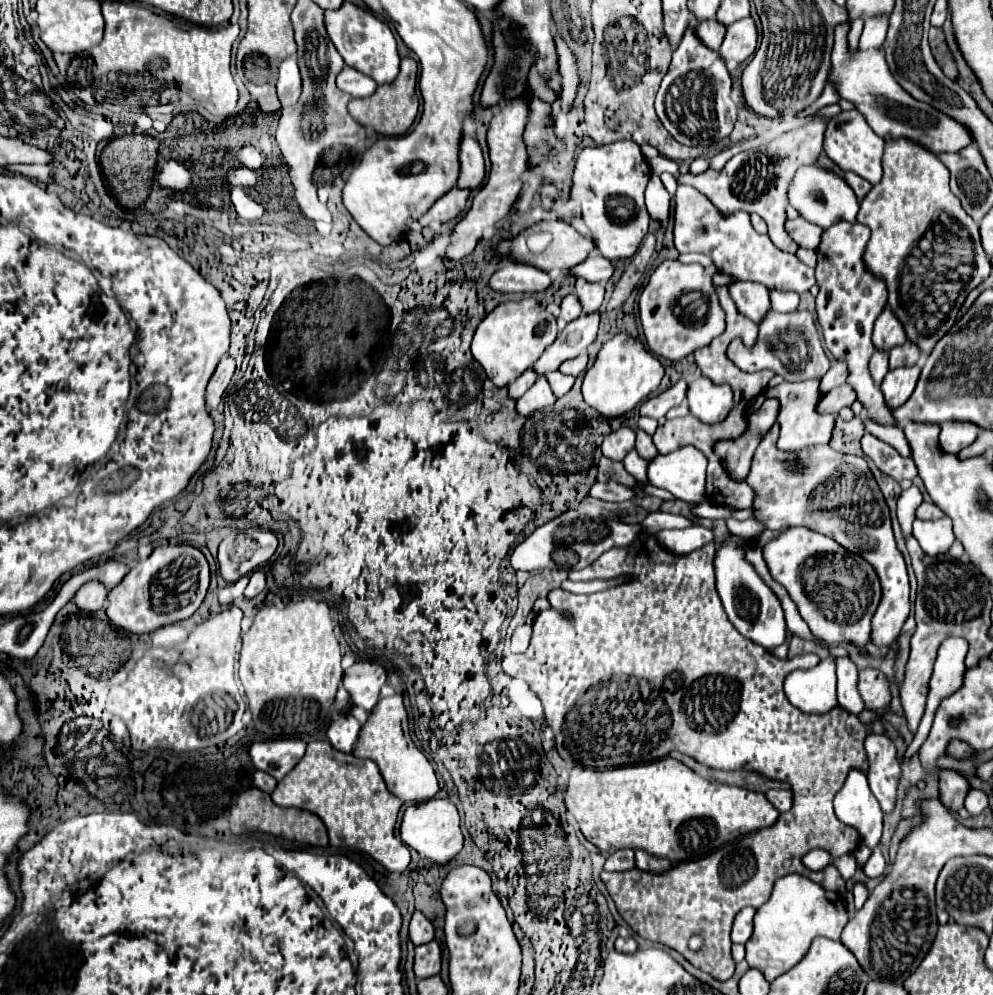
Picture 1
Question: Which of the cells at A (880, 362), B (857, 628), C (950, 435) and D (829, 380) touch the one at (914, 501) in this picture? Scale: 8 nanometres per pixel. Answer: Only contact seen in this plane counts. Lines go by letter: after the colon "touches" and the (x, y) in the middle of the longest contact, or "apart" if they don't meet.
A: apart
B: apart
C: apart
D: apart

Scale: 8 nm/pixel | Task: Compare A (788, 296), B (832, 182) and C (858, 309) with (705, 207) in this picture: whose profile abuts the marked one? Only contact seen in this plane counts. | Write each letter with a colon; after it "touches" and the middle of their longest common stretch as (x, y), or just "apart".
A: touches (785, 289)
B: apart
C: touches (815, 276)

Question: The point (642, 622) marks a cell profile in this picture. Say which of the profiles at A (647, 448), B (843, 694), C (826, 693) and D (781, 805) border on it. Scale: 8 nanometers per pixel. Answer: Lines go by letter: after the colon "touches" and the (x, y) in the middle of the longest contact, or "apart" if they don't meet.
A: apart
B: touches (847, 710)
C: touches (792, 703)
D: touches (791, 804)

